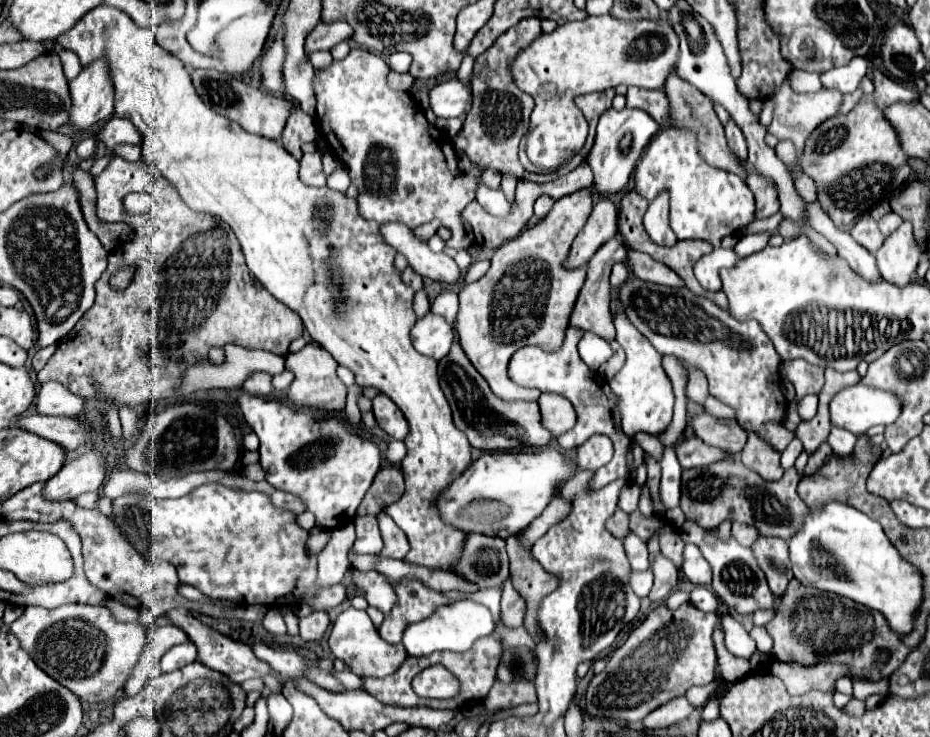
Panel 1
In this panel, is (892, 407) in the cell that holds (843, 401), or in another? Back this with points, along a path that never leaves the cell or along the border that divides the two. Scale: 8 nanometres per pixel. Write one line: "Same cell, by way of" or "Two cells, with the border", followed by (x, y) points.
Same cell, by way of (868, 402)

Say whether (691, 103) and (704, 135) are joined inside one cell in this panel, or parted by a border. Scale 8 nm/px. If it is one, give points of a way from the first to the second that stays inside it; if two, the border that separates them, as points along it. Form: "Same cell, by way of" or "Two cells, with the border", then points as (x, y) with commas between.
Same cell, by way of (703, 119)

